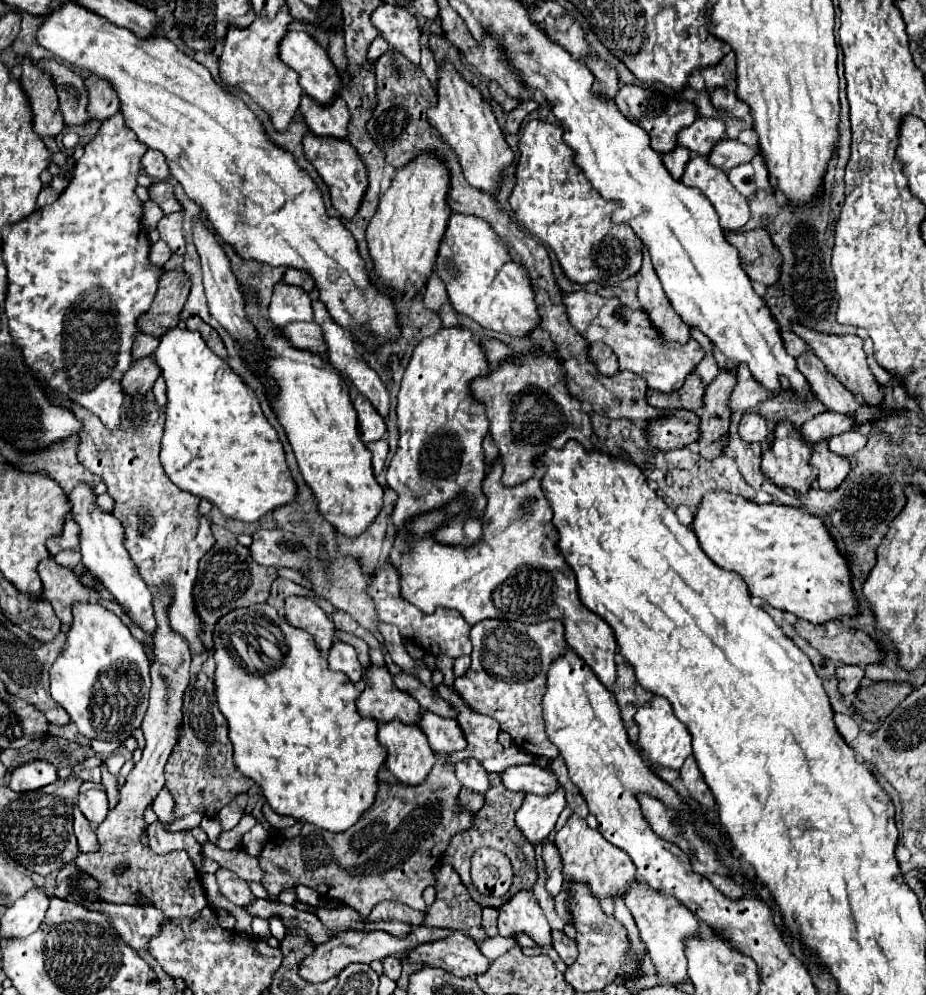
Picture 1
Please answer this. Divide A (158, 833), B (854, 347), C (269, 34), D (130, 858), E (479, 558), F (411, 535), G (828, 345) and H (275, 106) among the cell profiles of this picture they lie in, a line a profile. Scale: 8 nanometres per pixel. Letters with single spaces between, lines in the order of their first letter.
A
B G
C H
D
E F

